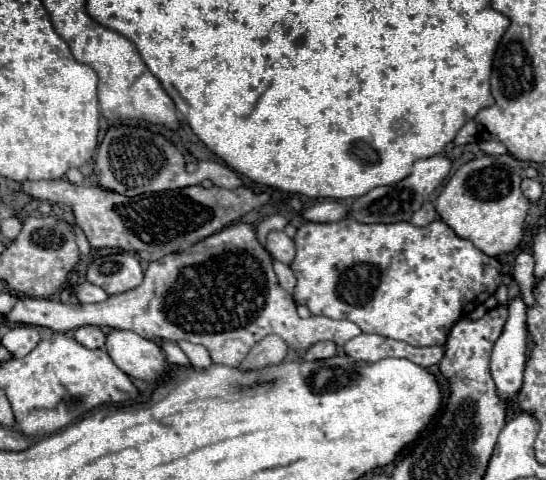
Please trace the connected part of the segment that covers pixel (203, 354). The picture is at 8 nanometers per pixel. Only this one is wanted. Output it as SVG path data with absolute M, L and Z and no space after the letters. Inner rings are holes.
M178 342L178 346L186 352L186 356L190 358L190 362L192 362L194 368L208 368L212 364L210 352L204 346L190 344L190 342Z

